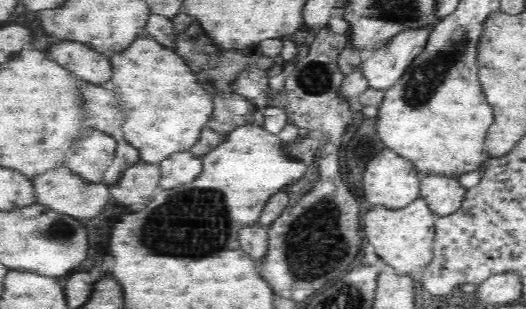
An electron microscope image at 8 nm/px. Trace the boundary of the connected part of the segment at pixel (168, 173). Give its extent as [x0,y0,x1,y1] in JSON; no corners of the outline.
[158,151,202,189]

